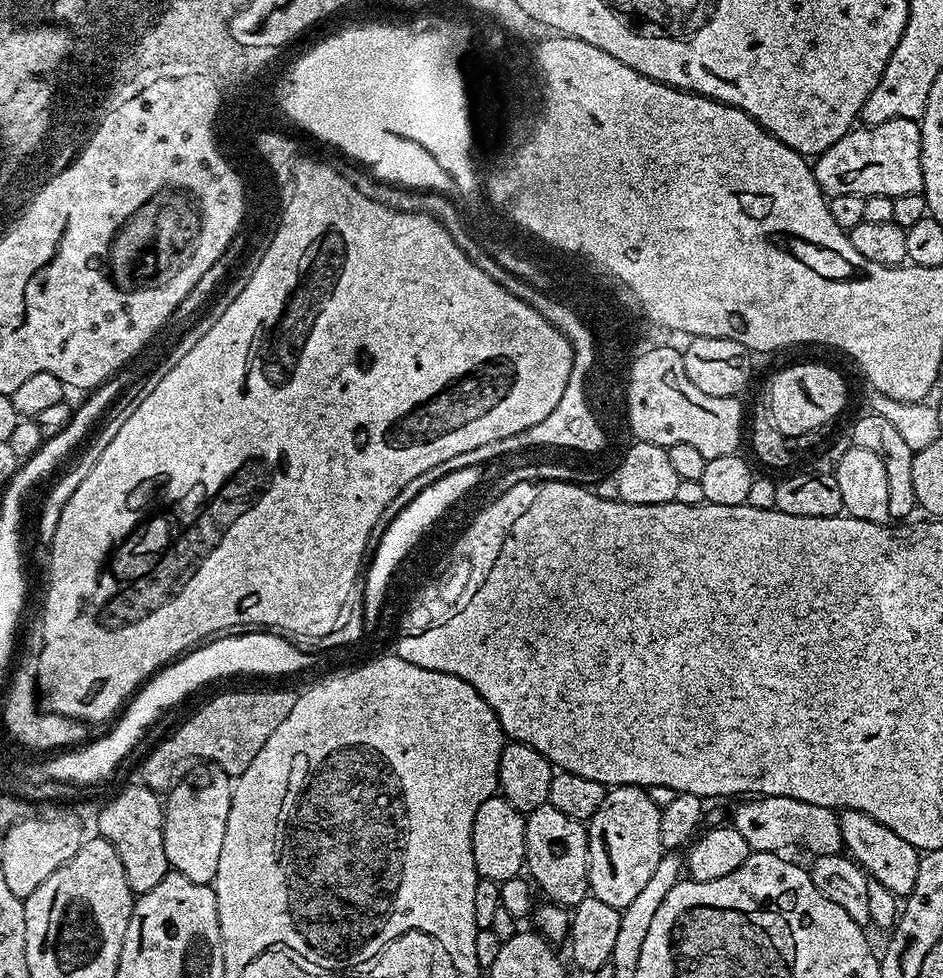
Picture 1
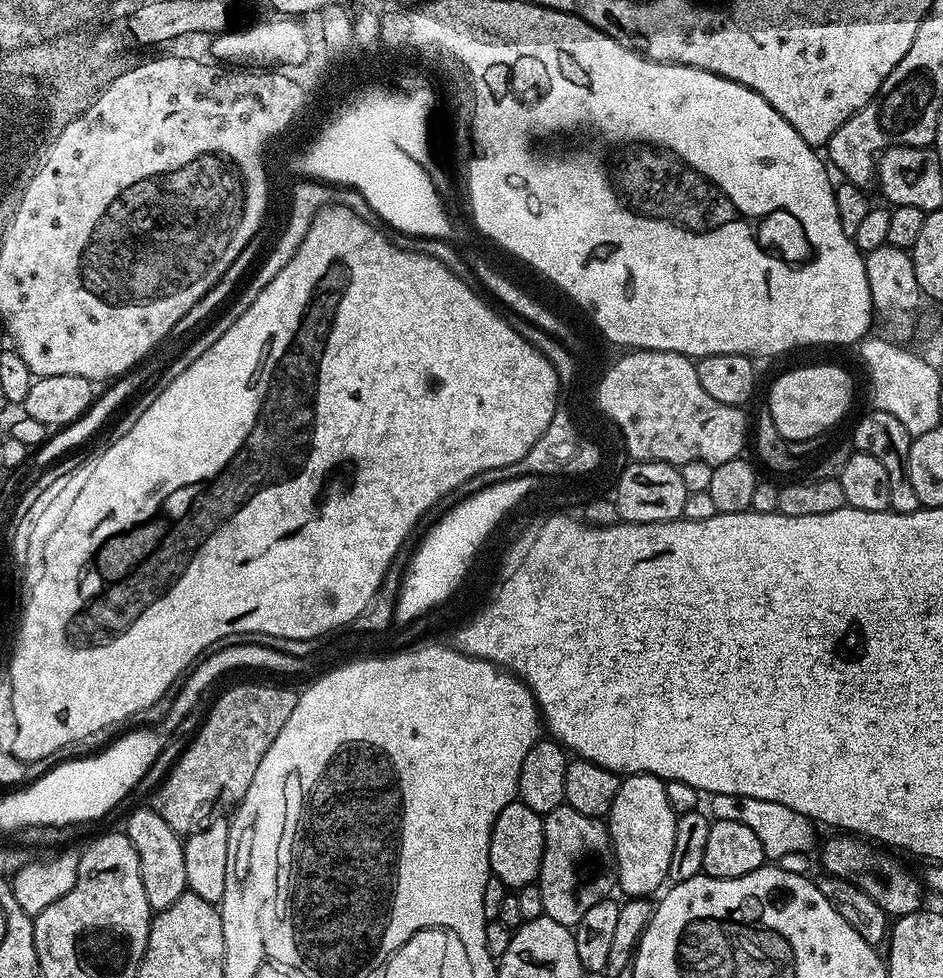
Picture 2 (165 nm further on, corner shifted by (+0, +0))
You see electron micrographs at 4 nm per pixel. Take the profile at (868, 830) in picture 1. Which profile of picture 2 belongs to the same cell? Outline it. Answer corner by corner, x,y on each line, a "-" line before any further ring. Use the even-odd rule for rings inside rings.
832,834
825,842
824,849
823,844
819,849
820,864
827,875
842,878
858,886
858,890
862,890
870,898
874,898
874,902
882,906
889,918
921,911
925,907
924,892
926,893
921,877
917,873
915,876
902,861
895,860
890,853
883,852
888,850
875,846
880,847
856,834

